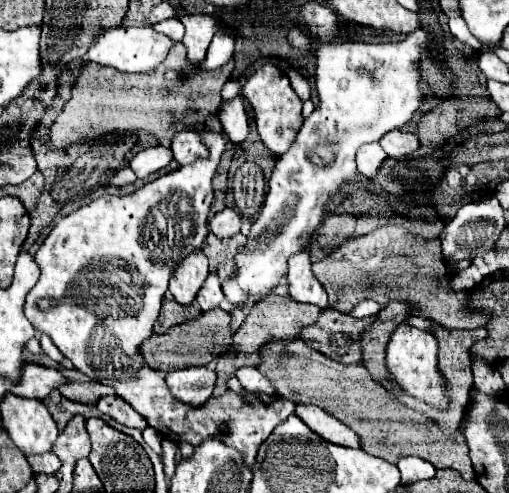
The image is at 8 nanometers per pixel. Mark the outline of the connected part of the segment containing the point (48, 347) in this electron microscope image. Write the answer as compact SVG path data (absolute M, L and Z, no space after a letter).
M46 334L40 336L40 346L42 346L42 352L44 352L48 358L52 358L54 362L60 362L60 364L62 364L62 362L66 360L66 358L60 354L60 350L52 344L52 340L50 340Z

